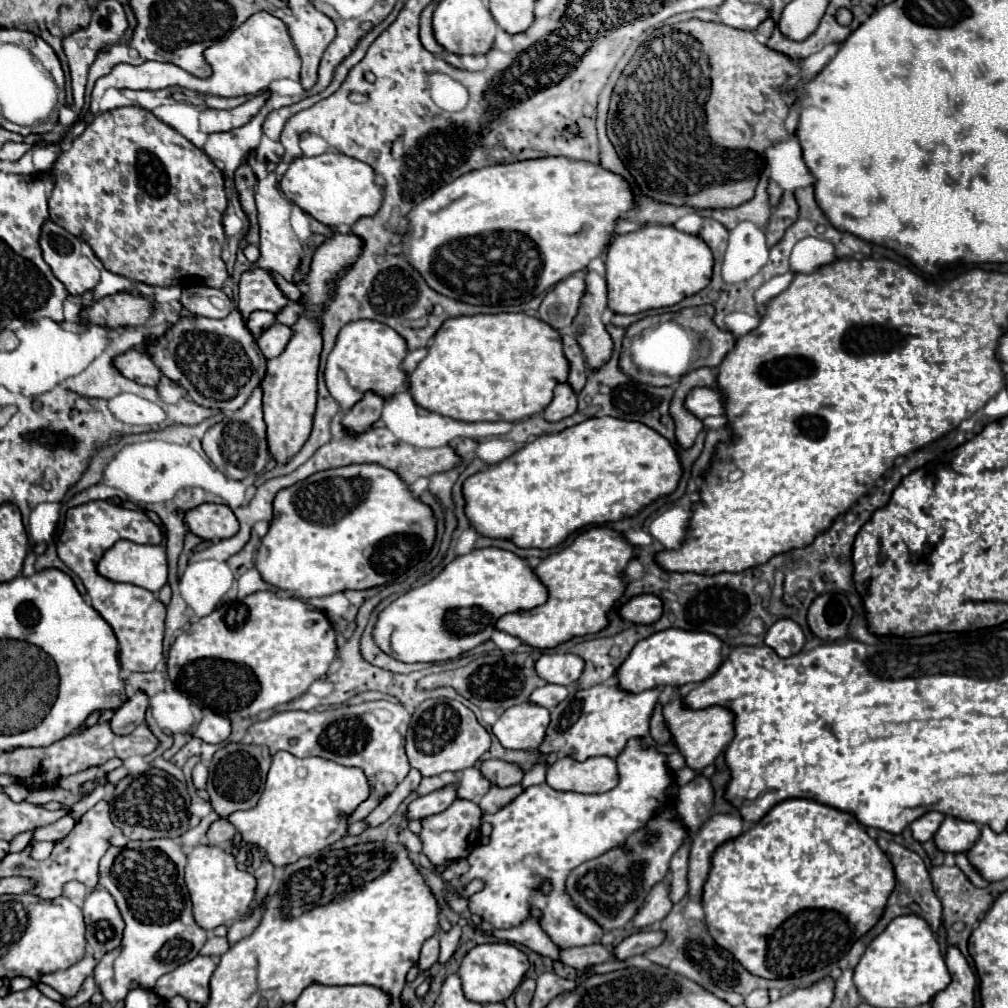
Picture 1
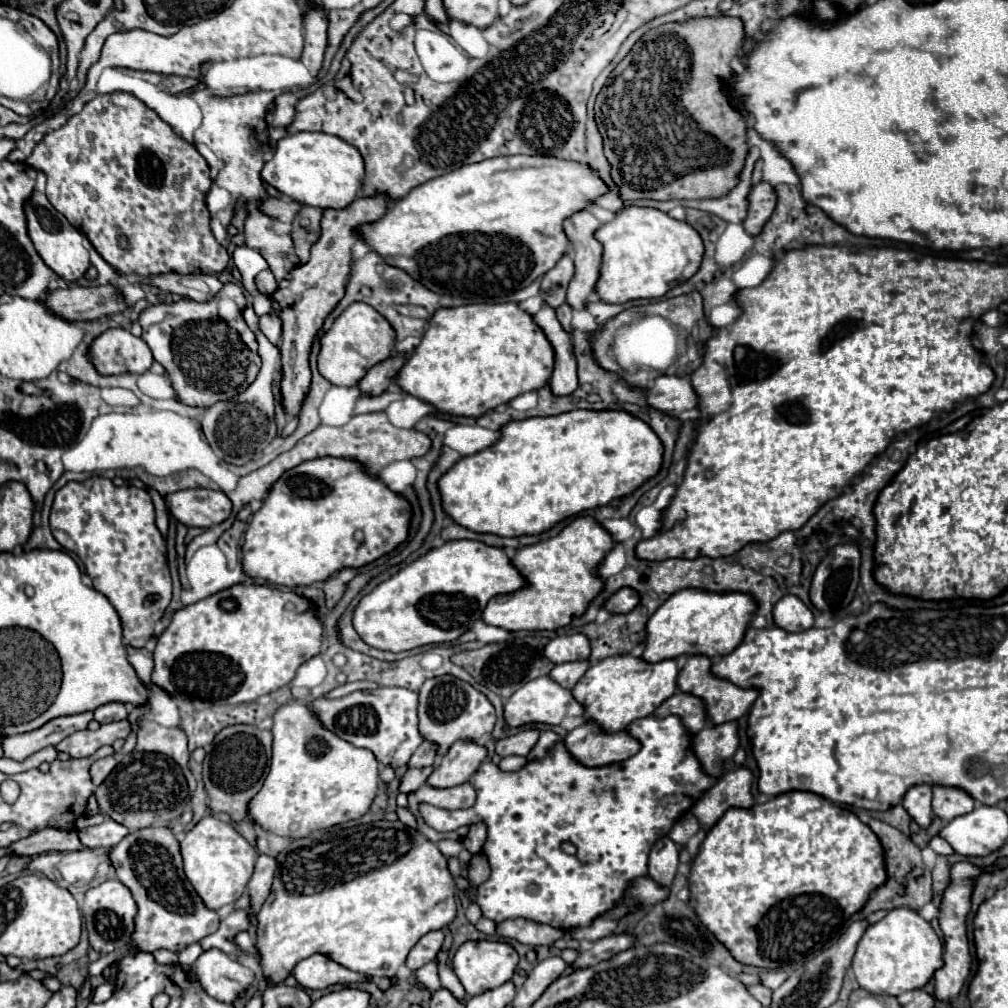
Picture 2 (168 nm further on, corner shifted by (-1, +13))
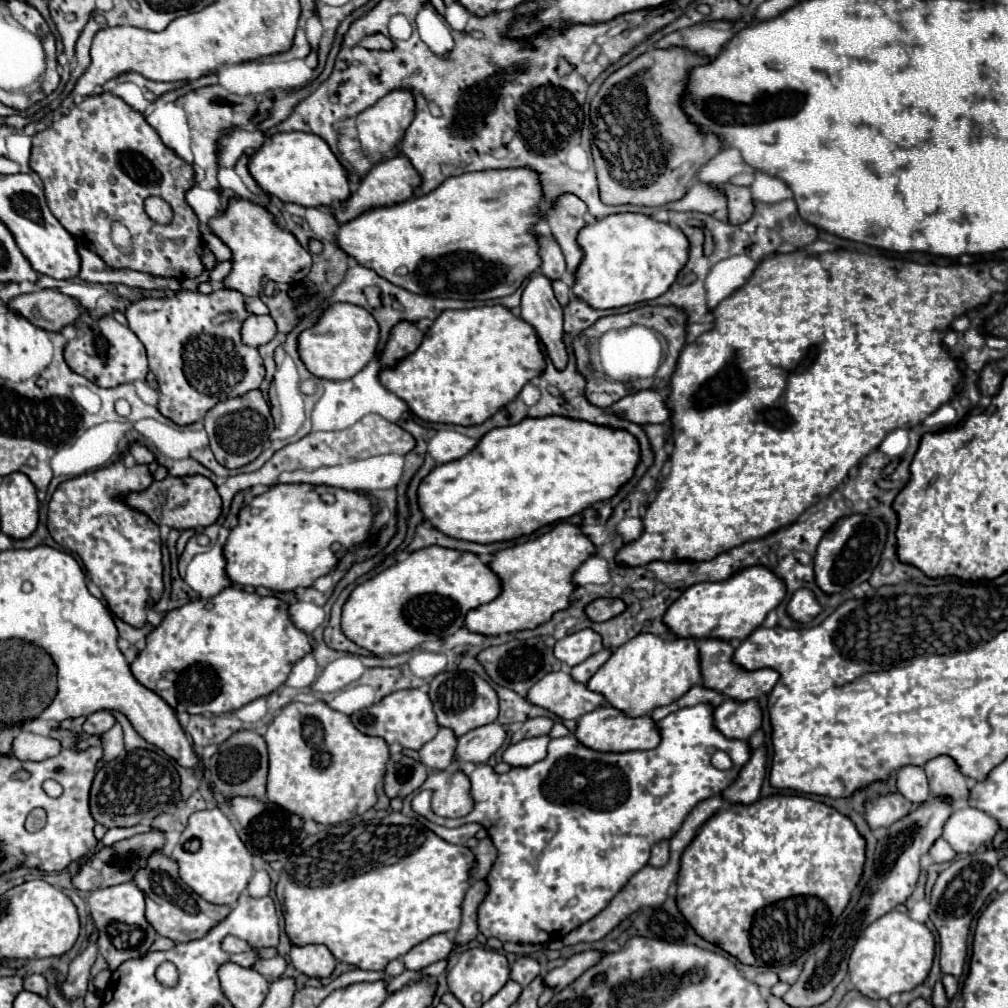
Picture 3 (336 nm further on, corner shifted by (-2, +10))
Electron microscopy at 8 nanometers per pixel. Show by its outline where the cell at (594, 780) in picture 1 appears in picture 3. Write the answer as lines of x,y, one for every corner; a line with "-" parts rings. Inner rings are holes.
600,706
594,712
584,714
578,720
574,736
578,742
586,748
592,748
596,752
630,752
630,750
652,750
658,746
660,736
654,728
654,720
650,716
644,718
626,718
612,706

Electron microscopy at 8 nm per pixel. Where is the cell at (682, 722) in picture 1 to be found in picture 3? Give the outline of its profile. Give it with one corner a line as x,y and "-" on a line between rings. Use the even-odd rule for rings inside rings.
700,640
698,642
698,650
700,650
700,672
702,672
702,686
716,690
720,694
724,694
726,698
732,698
736,702
748,702
754,698
760,698
762,694
768,694
776,680
780,678
776,670
770,668
762,668
762,670
754,670
754,672
746,672
742,668
738,668
732,662
732,654
734,648
730,642
722,642
722,640

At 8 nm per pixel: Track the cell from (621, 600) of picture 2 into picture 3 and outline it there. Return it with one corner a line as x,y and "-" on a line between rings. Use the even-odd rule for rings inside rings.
598,598
596,602
588,604
586,614
594,622
606,622
610,618
616,618
624,610
626,610
626,604
620,598

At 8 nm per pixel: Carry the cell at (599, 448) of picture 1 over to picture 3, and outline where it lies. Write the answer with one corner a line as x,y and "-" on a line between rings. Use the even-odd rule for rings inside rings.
564,416
526,418
514,426
490,430
478,446
460,460
438,464
418,488
418,504
440,532
478,544
506,542
528,536
544,526
566,520
596,502
612,498
632,476
640,462
640,444
626,430
600,426

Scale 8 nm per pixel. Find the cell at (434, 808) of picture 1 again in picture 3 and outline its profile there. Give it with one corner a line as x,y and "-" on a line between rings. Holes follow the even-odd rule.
488,724
476,730
470,730
468,734
458,738
454,762
484,764
504,744
504,738
506,738
506,730
500,724

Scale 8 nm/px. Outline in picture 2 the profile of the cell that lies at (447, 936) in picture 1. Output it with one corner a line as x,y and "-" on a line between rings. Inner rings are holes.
441,951
439,955
437,955
437,959
439,959
439,977
441,977
441,987
445,987
447,991
451,991
461,1003
467,1003
467,993
465,993
465,989
463,989
463,985
459,983
459,979
457,979
457,975
445,965
445,959
447,959
447,951

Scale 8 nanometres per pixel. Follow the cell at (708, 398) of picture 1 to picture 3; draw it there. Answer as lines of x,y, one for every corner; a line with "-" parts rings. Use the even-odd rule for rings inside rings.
640,390
636,394
628,394
616,404
612,404
612,412
626,416
636,424
664,424
672,418
666,396
656,390

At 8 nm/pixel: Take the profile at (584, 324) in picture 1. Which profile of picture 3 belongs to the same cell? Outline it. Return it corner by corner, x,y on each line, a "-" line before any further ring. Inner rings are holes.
566,194
558,200
556,208
552,208
546,218
556,242
560,244
566,256
568,272
572,278
584,258
584,250
580,248
576,238
578,238
578,232
586,226
586,220
584,220
586,212
588,208
580,198
576,198
574,194

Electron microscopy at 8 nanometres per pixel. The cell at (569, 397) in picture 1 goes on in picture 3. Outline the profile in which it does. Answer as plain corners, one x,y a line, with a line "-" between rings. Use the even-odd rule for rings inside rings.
532,274
522,292
520,308
522,318
536,328
556,370
564,370
568,364
568,350
564,344
562,306
556,302
548,278

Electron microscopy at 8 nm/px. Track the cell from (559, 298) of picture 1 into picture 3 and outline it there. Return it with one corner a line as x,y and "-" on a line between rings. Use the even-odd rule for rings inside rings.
538,236
538,244
540,244
540,256
542,256
542,266
538,272
544,274
552,282
564,278
566,258
560,246
552,238
546,238
546,236

